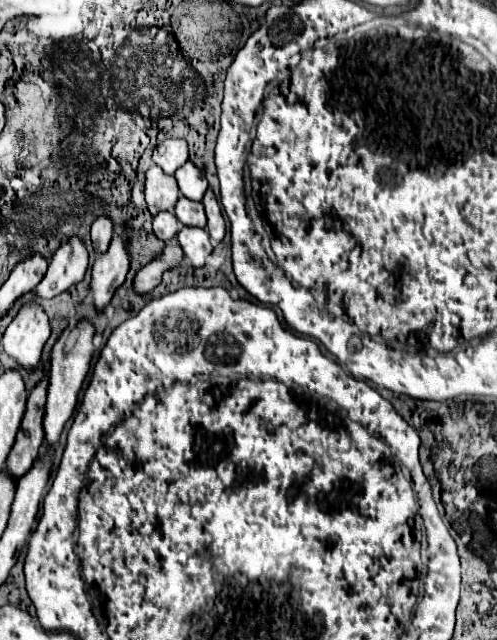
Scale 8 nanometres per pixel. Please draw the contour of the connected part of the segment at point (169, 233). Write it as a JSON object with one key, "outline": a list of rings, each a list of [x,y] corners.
{"outline":[[[163,211],[153,219],[153,231],[161,241],[173,241],[179,231],[179,221],[175,219],[173,213]]]}

